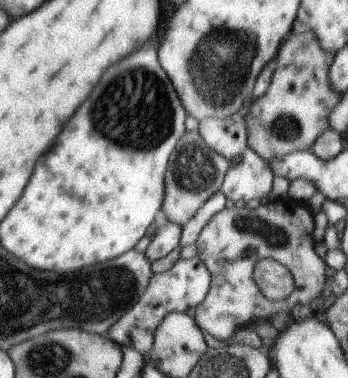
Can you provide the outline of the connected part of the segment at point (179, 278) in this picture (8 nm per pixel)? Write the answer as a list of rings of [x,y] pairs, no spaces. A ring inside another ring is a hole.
[[[198,256],[190,260],[179,259],[167,272],[154,273],[144,294],[136,306],[122,316],[108,330],[108,337],[120,346],[132,346],[139,354],[148,357],[154,344],[154,330],[168,312],[188,312],[206,298],[211,286],[211,277]]]

